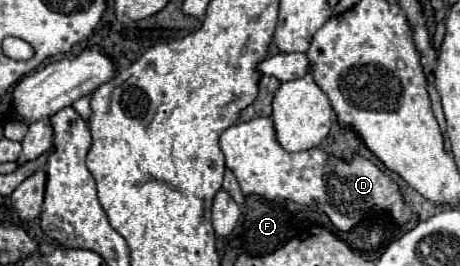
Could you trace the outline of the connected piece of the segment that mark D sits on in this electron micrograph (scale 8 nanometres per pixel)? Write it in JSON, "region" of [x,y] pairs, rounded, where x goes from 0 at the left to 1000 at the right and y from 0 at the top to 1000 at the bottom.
{"region":[[[552,440],[543,455],[496,477],[478,508],[478,560],[487,575],[491,628],[513,658],[530,733],[552,726],[591,756],[622,748],[652,771],[687,771],[739,868],[770,853],[804,786],[843,786],[857,831],[874,823],[878,748],[865,726],[865,703],[809,605],[796,605],[787,590],[774,590],[765,613],[739,605],[735,665],[735,598],[687,553],[652,575],[617,568],[600,530],[587,440]]]}

